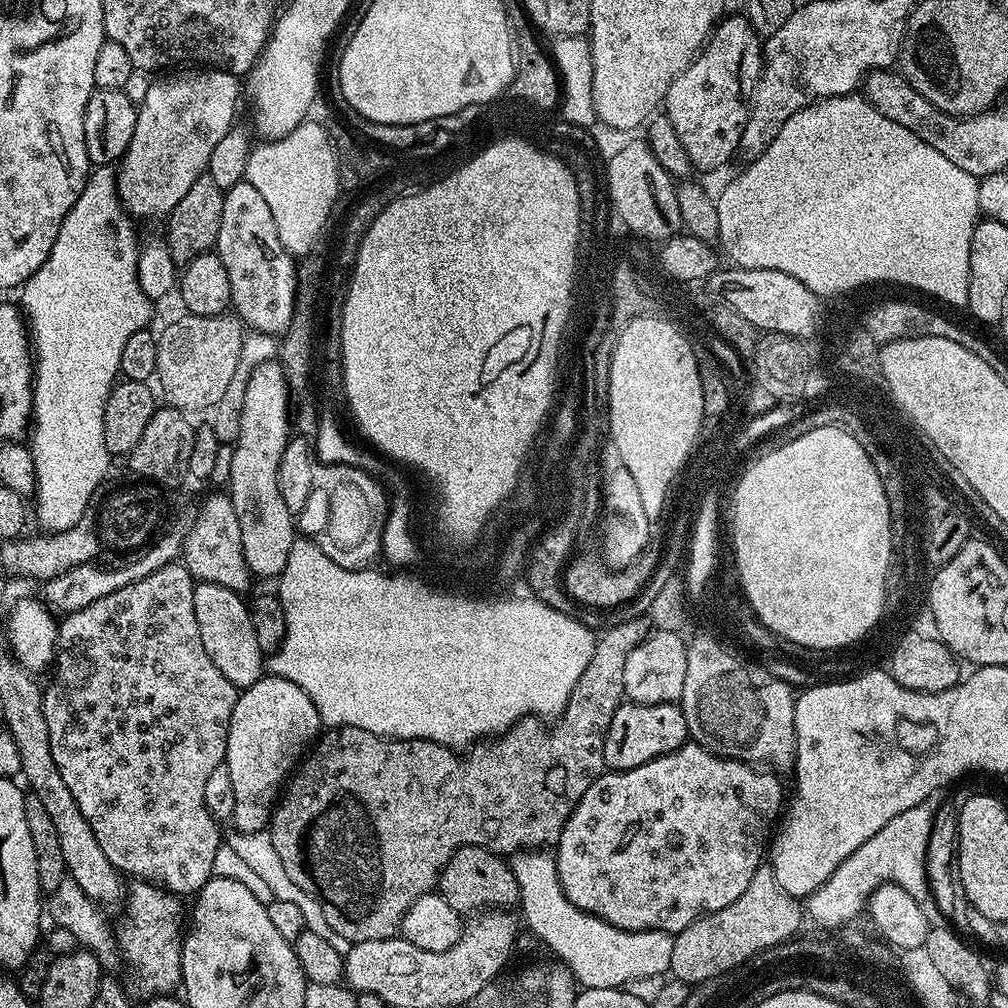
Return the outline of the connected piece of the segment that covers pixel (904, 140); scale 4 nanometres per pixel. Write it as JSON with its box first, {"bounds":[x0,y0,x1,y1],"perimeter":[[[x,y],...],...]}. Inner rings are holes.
{"bounds":[715,94,981,309],"perimeter":[[[860,94],[835,96],[820,100],[800,111],[795,112],[778,130],[778,138],[770,142],[770,146],[757,160],[747,165],[744,173],[737,175],[722,193],[722,198],[715,202],[718,214],[718,244],[728,251],[728,256],[737,268],[765,268],[766,270],[782,270],[782,274],[790,274],[802,282],[817,297],[840,296],[843,292],[852,292],[863,284],[880,284],[885,280],[888,284],[905,284],[908,288],[917,288],[944,304],[953,304],[963,309],[968,302],[968,285],[952,284],[952,276],[961,275],[962,262],[967,261],[970,250],[970,238],[974,234],[974,226],[981,215],[978,206],[977,177],[966,174],[966,170],[958,170],[950,158],[938,154],[934,146],[922,142],[906,126],[898,126],[890,118],[878,114],[878,110]]]}

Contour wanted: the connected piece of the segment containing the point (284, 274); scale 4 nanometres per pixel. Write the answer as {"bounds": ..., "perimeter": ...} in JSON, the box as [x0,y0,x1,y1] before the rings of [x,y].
{"bounds":[214,179,298,337],"perimeter":[[[247,179],[239,180],[225,191],[222,202],[222,226],[218,226],[214,251],[222,266],[226,266],[226,278],[230,278],[230,294],[235,315],[249,329],[264,332],[268,336],[279,337],[283,334],[296,312],[298,264],[282,246],[282,242],[278,242],[278,226],[274,226],[274,214],[270,214],[270,206],[266,206],[262,194],[258,194],[258,190],[254,190],[254,186],[249,184]]]}

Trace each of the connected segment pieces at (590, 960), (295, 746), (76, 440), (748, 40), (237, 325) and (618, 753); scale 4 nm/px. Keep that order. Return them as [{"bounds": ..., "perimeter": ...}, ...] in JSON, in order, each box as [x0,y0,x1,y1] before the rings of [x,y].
[{"bounds":[510,850,675,989],"perimeter":[[[525,850],[510,860],[518,882],[524,920],[531,932],[542,940],[584,988],[610,989],[625,987],[626,982],[658,976],[670,970],[675,937],[664,931],[626,932],[610,926],[569,902],[561,888],[553,855]]]},{"bounds":[228,676,322,832],"perimeter":[[[261,676],[258,682],[254,682],[254,686],[239,693],[238,700],[241,705],[261,704],[264,708],[272,704],[272,728],[268,724],[256,729],[240,728],[240,724],[234,722],[228,731],[229,749],[248,748],[252,744],[252,760],[256,764],[262,763],[264,756],[272,752],[272,772],[267,772],[264,768],[239,768],[234,762],[228,764],[230,783],[234,785],[231,827],[238,832],[263,832],[271,825],[274,805],[281,795],[282,785],[289,779],[290,773],[297,767],[309,745],[321,735],[322,721],[306,690],[294,686],[294,682],[281,676]]]},{"bounds":[22,166,153,534],"perimeter":[[[108,166],[97,167],[89,175],[87,182],[84,183],[84,189],[78,198],[78,202],[74,202],[70,214],[66,214],[66,218],[58,230],[58,238],[50,250],[50,258],[46,258],[46,262],[42,262],[40,269],[22,285],[22,293],[24,292],[22,312],[26,317],[27,327],[30,329],[30,343],[34,349],[36,359],[30,424],[30,437],[32,436],[30,451],[34,458],[34,470],[36,471],[34,520],[35,523],[37,520],[44,527],[41,529],[48,534],[61,532],[70,526],[74,526],[74,522],[78,522],[78,518],[82,518],[89,511],[90,501],[97,495],[96,487],[103,482],[104,475],[108,472],[108,463],[110,463],[106,442],[104,441],[104,431],[102,430],[104,404],[108,401],[108,395],[112,393],[113,387],[118,380],[122,346],[126,346],[126,338],[130,338],[136,332],[145,331],[149,327],[148,323],[152,320],[153,301],[149,300],[147,294],[140,288],[138,274],[136,273],[136,263],[140,257],[142,244],[139,239],[136,241],[136,232],[132,229],[132,224],[134,225],[133,217],[128,215],[124,205],[120,203],[120,197],[116,195],[116,172]]]},{"bounds":[663,16,764,170],"perimeter":[[[727,16],[713,28],[700,55],[674,78],[664,95],[663,111],[696,170],[722,166],[737,155],[748,117],[748,100],[764,68],[762,38],[752,29],[747,16]]]},{"bounds":[154,314,246,414],"perimeter":[[[232,314],[183,315],[156,340],[154,380],[160,383],[158,392],[167,407],[193,414],[199,408],[207,409],[213,402],[220,400],[222,394],[226,394],[230,378],[234,378],[234,370],[240,368],[240,351],[246,332],[241,321]]]},{"bounds":[604,703,689,772],"perimeter":[[[621,703],[620,709],[610,718],[610,730],[606,730],[604,766],[613,772],[625,772],[634,766],[642,766],[654,758],[678,750],[689,739],[686,718],[679,703],[633,704]]]}]

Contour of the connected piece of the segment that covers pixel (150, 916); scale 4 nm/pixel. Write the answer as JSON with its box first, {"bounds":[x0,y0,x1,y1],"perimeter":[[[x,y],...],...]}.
{"bounds":[114,882,186,998],"perimeter":[[[136,882],[132,889],[127,889],[128,905],[124,908],[124,921],[120,925],[115,925],[114,933],[116,945],[120,948],[123,963],[128,968],[128,976],[132,979],[131,987],[136,987],[135,995],[143,998],[155,998],[166,996],[181,987],[180,978],[180,955],[184,945],[184,934],[186,931],[186,908],[183,908],[181,897],[175,896],[173,892],[167,892],[159,884],[151,882]]]}

